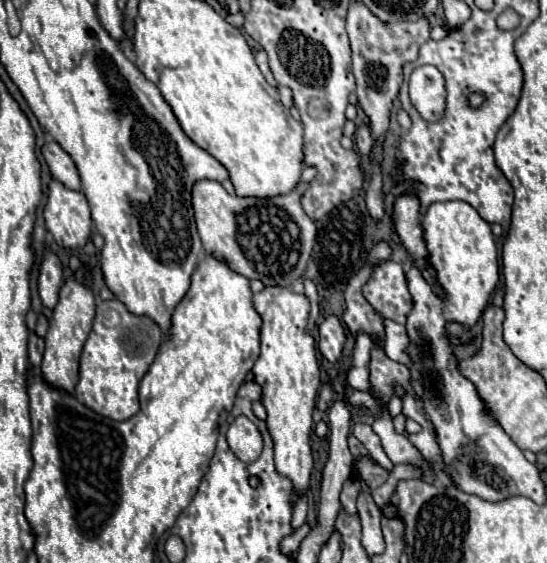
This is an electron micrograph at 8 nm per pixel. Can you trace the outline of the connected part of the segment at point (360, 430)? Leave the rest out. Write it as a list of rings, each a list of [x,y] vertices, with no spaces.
[[[355,423],[355,425],[353,425],[353,435],[367,447],[369,455],[371,455],[383,469],[387,469],[387,471],[391,473],[393,463],[391,463],[389,457],[385,455],[383,447],[381,447],[381,443],[379,443],[379,435],[375,435],[375,431],[371,429],[371,425],[367,425],[367,423]]]

